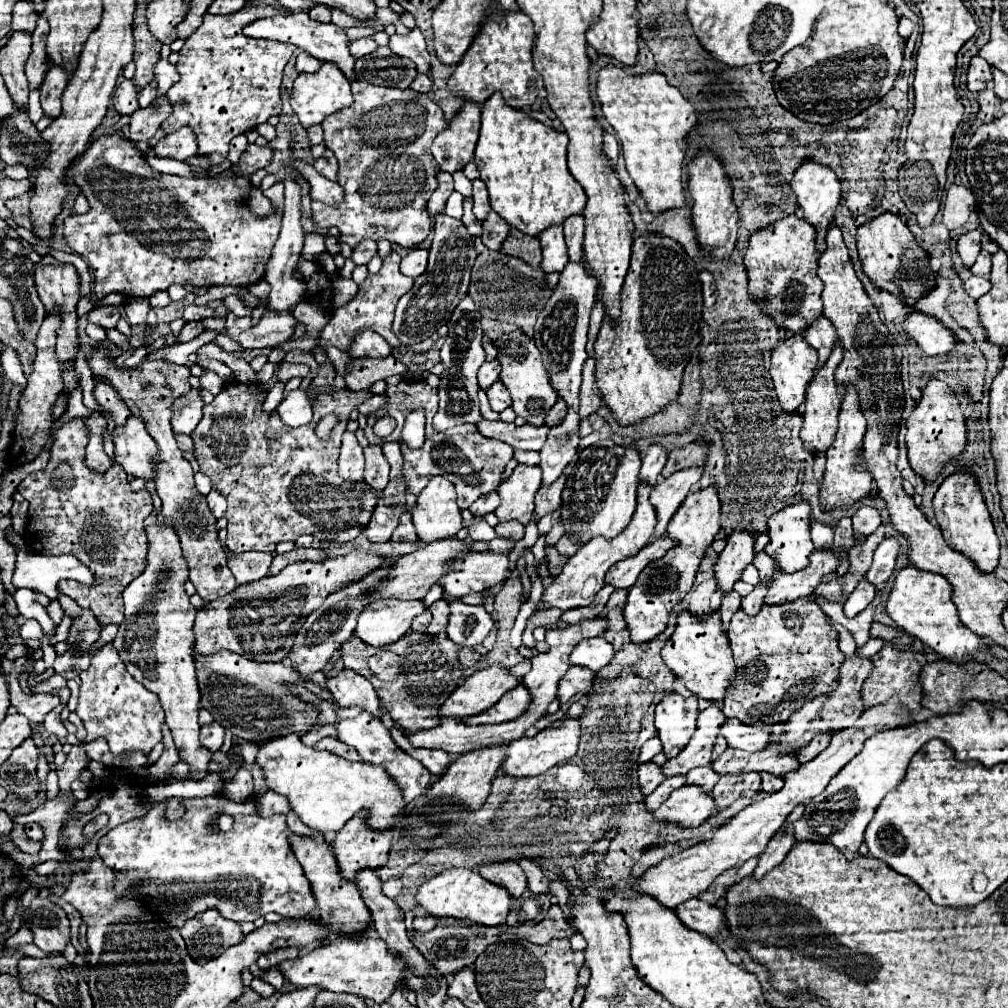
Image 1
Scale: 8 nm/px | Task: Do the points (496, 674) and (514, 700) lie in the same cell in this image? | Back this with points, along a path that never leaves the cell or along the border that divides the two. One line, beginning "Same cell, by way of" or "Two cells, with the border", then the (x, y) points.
Two cells, with the border (463, 720), (487, 711), (503, 695), (506, 695), (507, 691), (512, 691), (517, 685), (522, 684)

